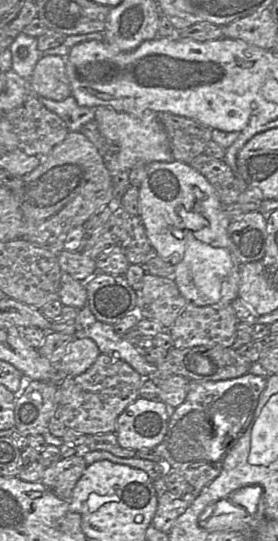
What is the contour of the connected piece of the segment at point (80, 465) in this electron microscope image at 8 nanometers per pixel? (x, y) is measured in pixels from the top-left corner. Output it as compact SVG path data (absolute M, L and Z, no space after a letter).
M82 452L62 458L55 465L44 469L40 482L58 498L69 500L86 466Z

